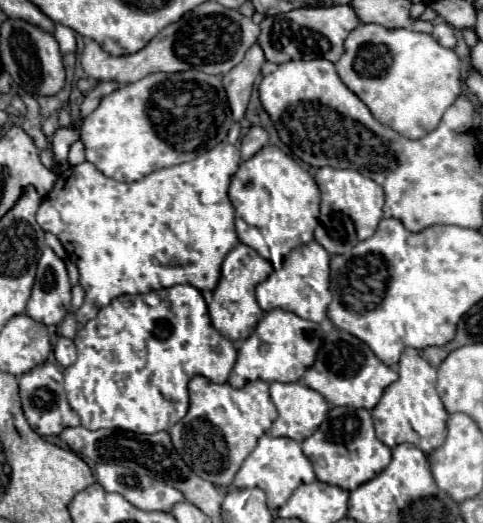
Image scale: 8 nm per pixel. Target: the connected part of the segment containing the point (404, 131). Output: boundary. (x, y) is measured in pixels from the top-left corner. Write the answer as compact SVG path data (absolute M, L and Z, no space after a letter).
M363 23L351 31L349 39L345 41L345 51L335 63L335 69L341 81L369 107L369 111L379 123L393 127L393 131L407 139L421 139L429 131L433 131L433 127L437 127L437 123L441 121L445 109L459 97L463 83L461 61L457 53L453 49L441 47L433 39L433 35L417 33L411 29L387 29L375 23Z

